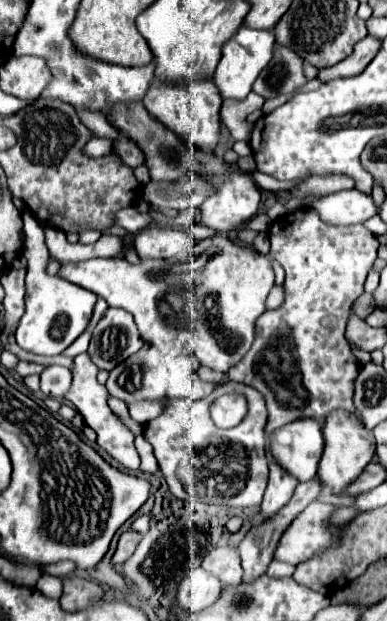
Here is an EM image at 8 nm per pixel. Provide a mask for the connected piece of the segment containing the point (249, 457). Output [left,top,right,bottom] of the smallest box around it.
[146,380,268,508]

